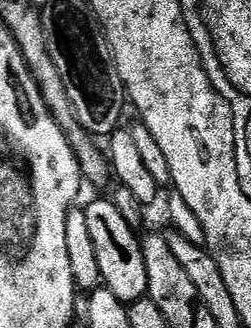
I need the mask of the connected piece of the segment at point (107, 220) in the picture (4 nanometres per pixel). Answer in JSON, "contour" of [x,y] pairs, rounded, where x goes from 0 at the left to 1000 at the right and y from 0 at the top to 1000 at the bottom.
{"contour":[[[430,604],[375,610],[335,634],[351,665],[351,704],[367,710],[367,750],[382,750],[382,799],[398,799],[406,866],[478,921],[522,933],[590,893],[590,823],[574,811],[566,735],[554,710],[478,655],[478,640]]]}

